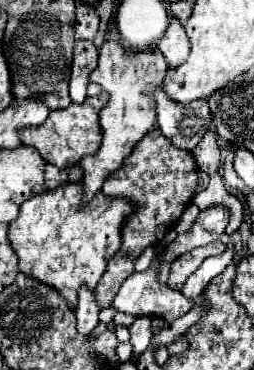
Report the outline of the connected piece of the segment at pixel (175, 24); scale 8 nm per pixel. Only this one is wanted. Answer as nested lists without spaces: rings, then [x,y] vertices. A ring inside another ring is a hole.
[[[175,17],[171,19],[171,23],[157,47],[165,55],[165,59],[171,67],[179,65],[181,61],[185,61],[185,57],[189,57],[189,49],[191,49],[189,37],[185,33],[185,27]]]

